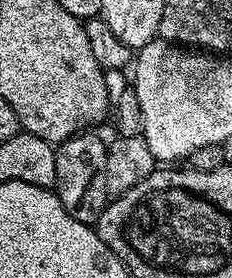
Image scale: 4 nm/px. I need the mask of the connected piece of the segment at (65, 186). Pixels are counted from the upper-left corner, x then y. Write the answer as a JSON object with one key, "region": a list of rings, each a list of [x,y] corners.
{"region":[[[85,130],[66,138],[62,143],[55,145],[54,158],[54,191],[62,206],[66,206],[66,214],[70,214],[70,218],[78,218],[78,222],[93,226],[98,222],[110,199],[106,188],[108,144],[100,141],[94,133],[95,131]]]}

